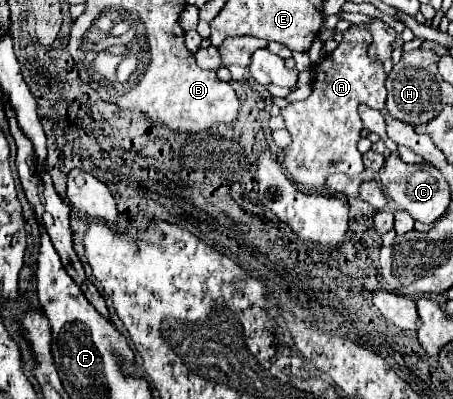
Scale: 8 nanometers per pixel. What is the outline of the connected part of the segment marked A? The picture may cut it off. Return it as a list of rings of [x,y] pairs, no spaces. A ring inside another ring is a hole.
[[[350,26],[344,32],[344,42],[332,52],[332,56],[326,56],[316,66],[312,96],[282,108],[282,118],[292,134],[292,144],[286,148],[284,156],[284,168],[288,178],[302,190],[320,190],[326,182],[326,176],[334,172],[356,176],[364,170],[362,154],[356,148],[360,130],[363,129],[358,106],[366,104],[372,108],[379,107],[379,110],[386,107],[386,72],[382,64],[374,64],[368,58],[366,46],[370,46],[368,30],[364,26]],[[308,120],[310,124],[304,126]]]

